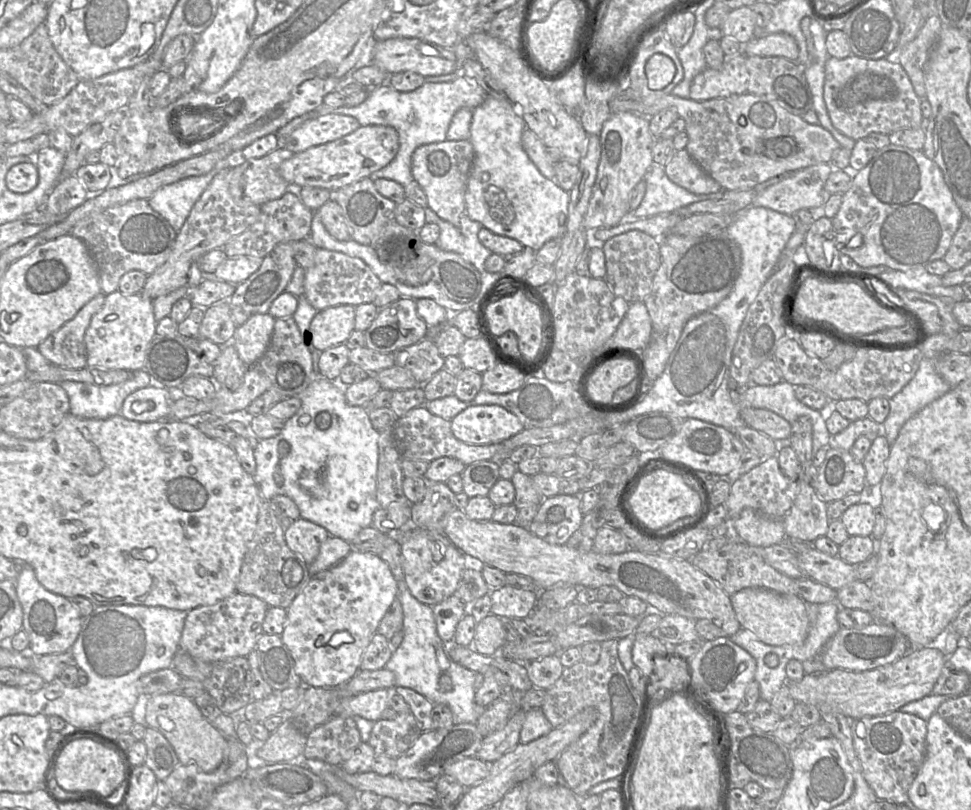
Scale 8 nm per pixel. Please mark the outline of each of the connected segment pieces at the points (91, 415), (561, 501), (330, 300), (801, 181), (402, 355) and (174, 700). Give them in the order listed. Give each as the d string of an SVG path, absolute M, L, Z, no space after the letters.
M143 369L133 371L130 379L112 385L62 381L70 402L70 413L87 419L107 419L121 413L125 398L132 392L157 385Z
M558 494L543 499L528 529L550 544L565 545L568 539L580 528L583 516L580 495Z
M316 247L314 265L305 271L304 296L318 311L343 304L356 307L373 302L381 283L362 259Z
M820 163L798 170L758 193L752 205L787 215L800 209L820 213L827 196L824 185L833 170L830 163Z
M425 338L420 342L395 353L395 365L409 370L418 385L423 385L444 368L442 357L433 342Z
M174 692L151 694L146 705L147 726L157 729L173 746L180 764L195 764L203 772L212 772L227 755L227 738L201 713L193 699Z

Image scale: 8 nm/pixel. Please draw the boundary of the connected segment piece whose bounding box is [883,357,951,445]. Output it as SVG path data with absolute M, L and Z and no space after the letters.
M923 357L910 382L889 399L890 411L883 427L884 436L890 445L895 442L907 420L951 389L937 374L935 360Z

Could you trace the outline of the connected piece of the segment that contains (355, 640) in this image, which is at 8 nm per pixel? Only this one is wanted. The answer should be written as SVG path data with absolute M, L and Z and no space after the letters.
M350 551L336 565L311 576L286 609L287 620L281 634L304 687L335 687L344 684L360 671L363 653L377 632L381 619L397 597L397 592L398 584L389 565L372 553Z

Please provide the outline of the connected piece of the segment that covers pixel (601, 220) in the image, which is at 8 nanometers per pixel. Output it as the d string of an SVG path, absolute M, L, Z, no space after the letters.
M621 112L613 114L604 123L599 135L600 162L585 216L585 228L589 232L614 227L628 214L632 190L654 164L652 148L656 138L649 129L650 118L632 112Z

